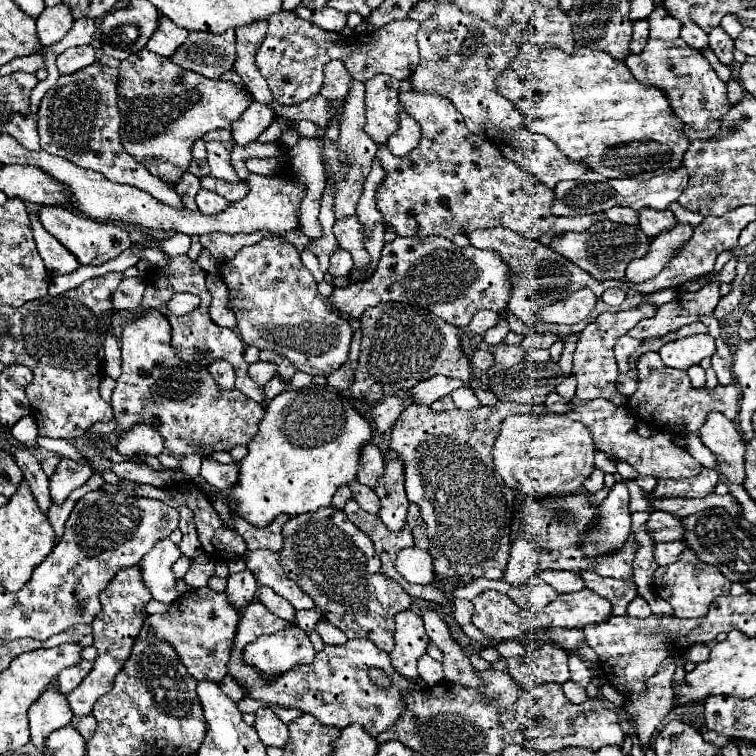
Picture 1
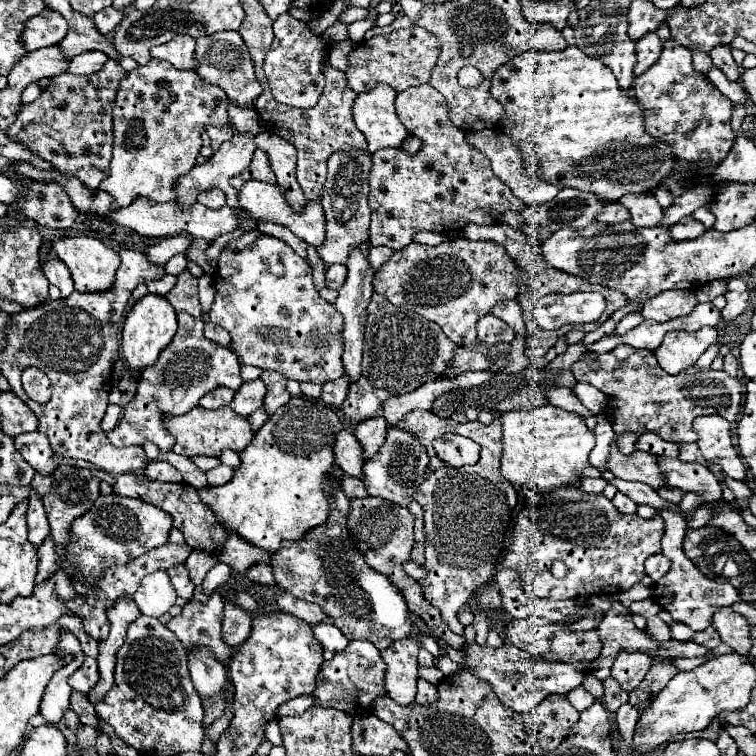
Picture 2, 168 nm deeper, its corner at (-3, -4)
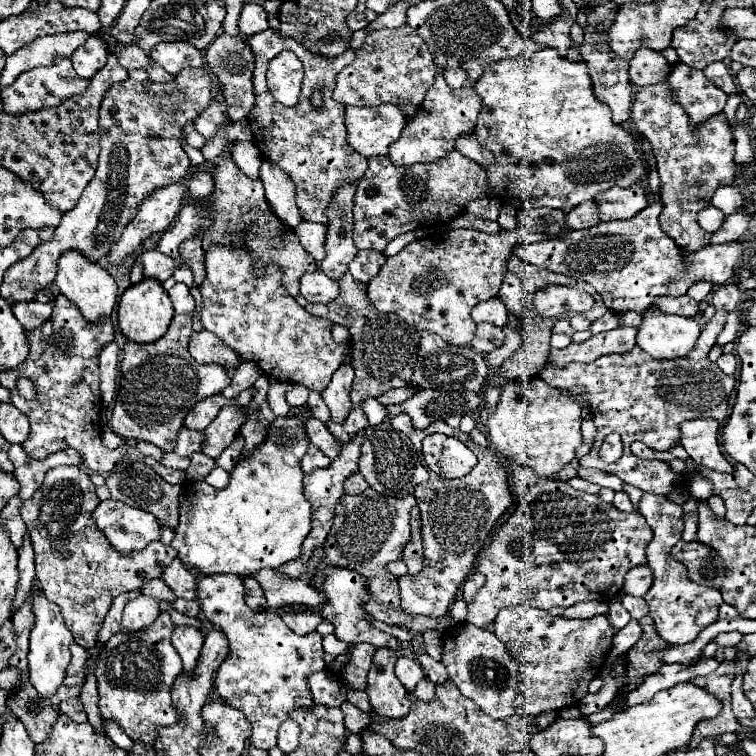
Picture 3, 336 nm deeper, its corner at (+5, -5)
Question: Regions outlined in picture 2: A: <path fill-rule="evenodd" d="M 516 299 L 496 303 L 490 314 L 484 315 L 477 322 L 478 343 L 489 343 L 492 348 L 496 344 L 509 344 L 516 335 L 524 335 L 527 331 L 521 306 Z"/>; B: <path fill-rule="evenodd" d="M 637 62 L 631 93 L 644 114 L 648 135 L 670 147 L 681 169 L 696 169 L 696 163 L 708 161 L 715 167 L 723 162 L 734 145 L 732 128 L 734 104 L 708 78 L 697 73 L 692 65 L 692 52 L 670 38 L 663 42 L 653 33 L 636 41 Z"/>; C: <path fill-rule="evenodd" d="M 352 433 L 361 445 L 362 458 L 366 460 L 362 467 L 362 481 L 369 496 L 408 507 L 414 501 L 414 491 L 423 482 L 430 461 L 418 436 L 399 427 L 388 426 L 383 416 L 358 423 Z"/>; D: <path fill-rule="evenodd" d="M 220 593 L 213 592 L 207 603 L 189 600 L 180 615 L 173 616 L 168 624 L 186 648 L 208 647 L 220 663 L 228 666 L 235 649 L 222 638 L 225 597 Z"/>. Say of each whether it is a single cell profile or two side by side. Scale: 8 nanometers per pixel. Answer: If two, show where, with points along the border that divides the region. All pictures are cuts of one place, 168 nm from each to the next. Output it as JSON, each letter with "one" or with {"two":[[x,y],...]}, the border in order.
{"A":{"two":[[489,314],[500,318],[516,334]]},"B":{"two":[[664,42],[656,61],[635,78]]},"C":{"two":[[388,426],[385,429],[384,439],[380,447],[375,454],[366,460]]},"D":"one"}

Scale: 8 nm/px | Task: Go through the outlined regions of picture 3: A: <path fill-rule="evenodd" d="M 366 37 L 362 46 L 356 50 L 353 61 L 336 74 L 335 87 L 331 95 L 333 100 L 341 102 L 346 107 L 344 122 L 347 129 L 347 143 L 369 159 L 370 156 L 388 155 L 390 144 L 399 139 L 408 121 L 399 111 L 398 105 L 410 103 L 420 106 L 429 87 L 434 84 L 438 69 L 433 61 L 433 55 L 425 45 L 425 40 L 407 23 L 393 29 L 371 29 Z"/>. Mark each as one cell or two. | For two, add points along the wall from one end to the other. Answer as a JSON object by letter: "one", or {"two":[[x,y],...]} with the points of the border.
{"A":{"two":[[397,105],[385,102],[372,106],[350,104],[345,106]]}}

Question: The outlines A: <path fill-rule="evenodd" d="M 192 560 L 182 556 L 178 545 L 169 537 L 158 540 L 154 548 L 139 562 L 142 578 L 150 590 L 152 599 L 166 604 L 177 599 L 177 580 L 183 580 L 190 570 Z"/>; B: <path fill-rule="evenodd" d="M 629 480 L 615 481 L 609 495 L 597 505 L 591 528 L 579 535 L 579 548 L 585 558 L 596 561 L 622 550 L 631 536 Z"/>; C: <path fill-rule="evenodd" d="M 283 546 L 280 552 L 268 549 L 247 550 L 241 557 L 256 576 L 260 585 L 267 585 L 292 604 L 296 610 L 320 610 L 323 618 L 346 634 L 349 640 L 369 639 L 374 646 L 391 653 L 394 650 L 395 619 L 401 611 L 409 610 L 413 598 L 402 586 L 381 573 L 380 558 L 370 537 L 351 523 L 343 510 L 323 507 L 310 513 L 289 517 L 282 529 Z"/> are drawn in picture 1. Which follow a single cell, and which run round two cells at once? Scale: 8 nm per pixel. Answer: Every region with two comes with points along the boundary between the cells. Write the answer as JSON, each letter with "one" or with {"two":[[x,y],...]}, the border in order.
{"A":{"two":[[181,555],[170,568],[177,579]]},"B":"one","C":{"two":[[279,552],[279,564],[283,571],[313,601],[315,606]]}}

